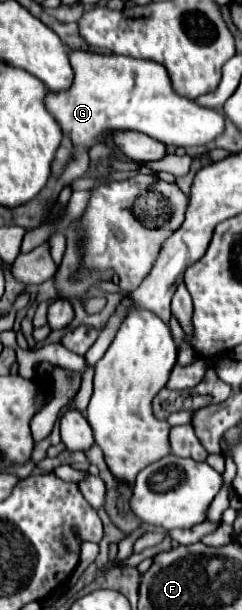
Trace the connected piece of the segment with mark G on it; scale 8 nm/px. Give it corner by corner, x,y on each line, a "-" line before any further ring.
70,49
68,61
74,71
72,85
60,93
48,91
44,97
46,109
56,117
58,125
70,133
70,141
74,145
74,161
56,181
54,195
60,193
66,183
80,179
88,171
88,147
104,141
106,133
114,129
140,131
164,145
176,147
206,145
224,131
222,115
172,91
168,71
160,63
82,49

